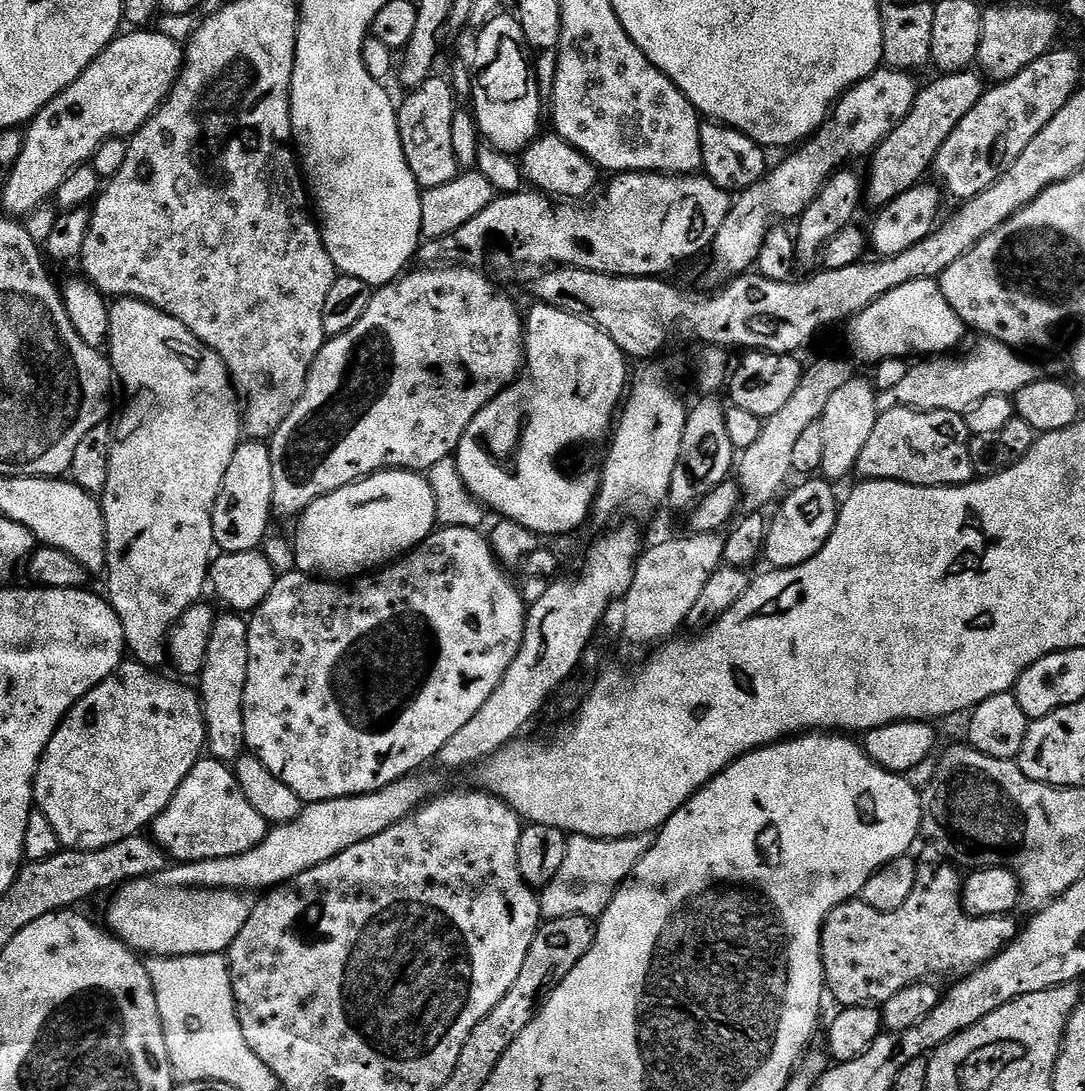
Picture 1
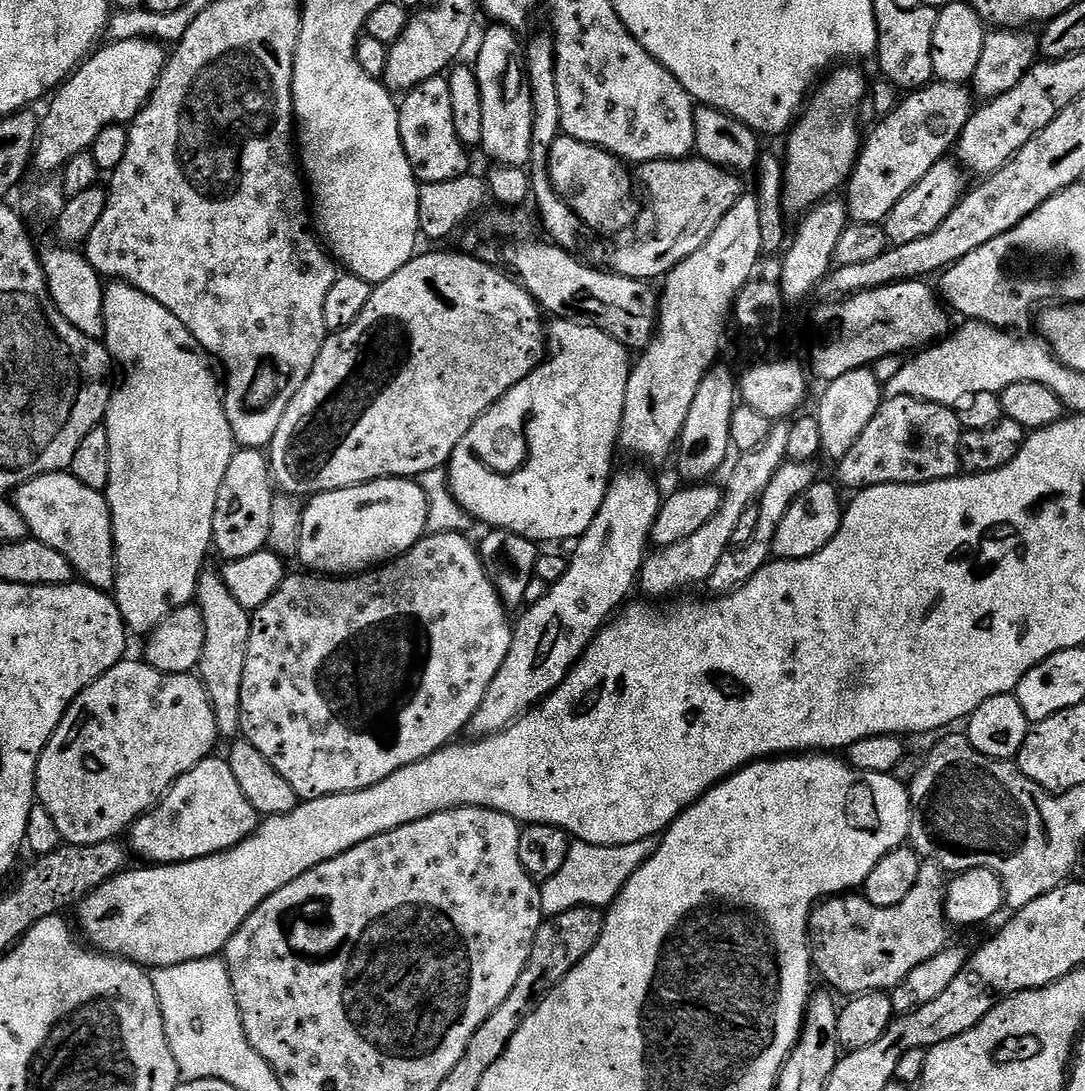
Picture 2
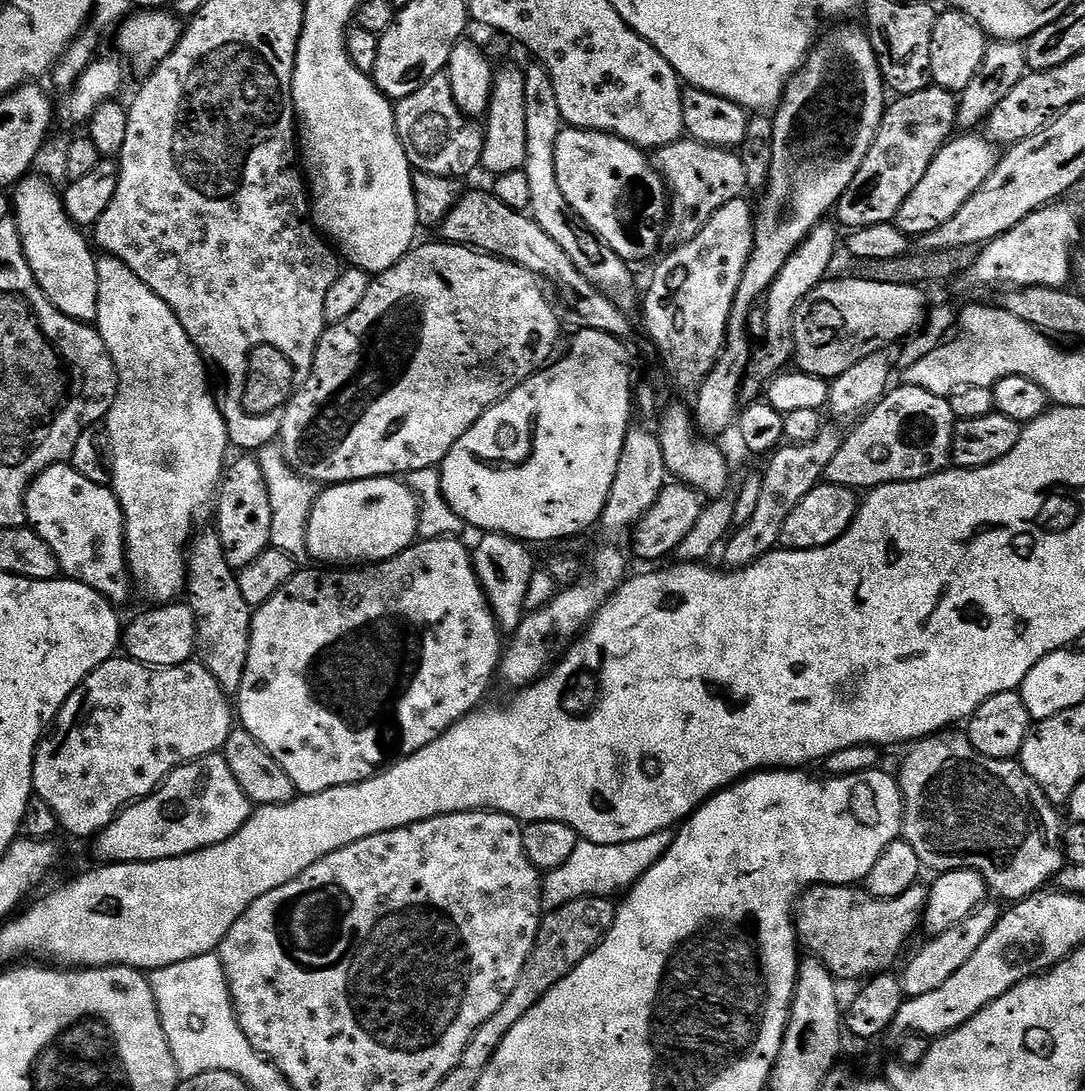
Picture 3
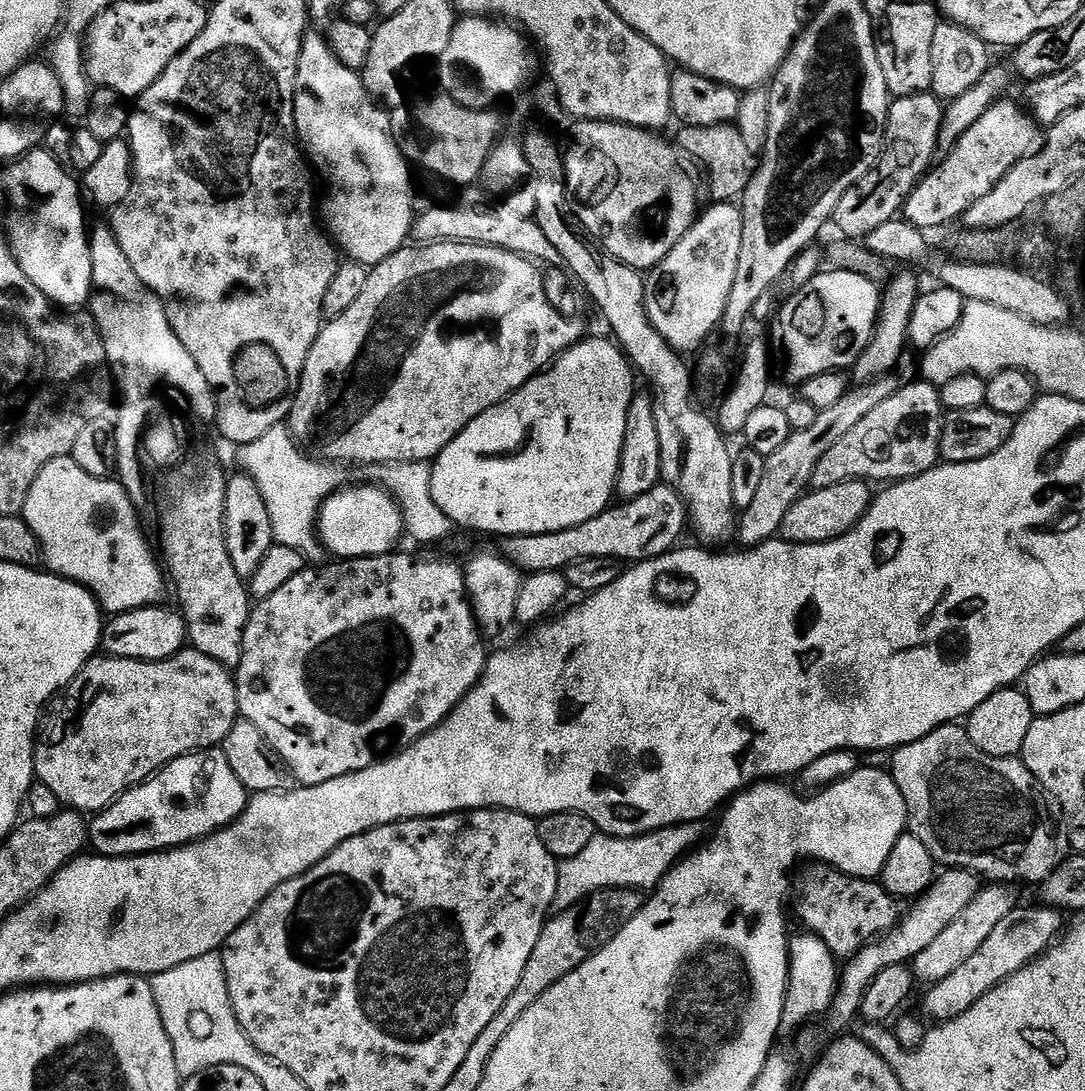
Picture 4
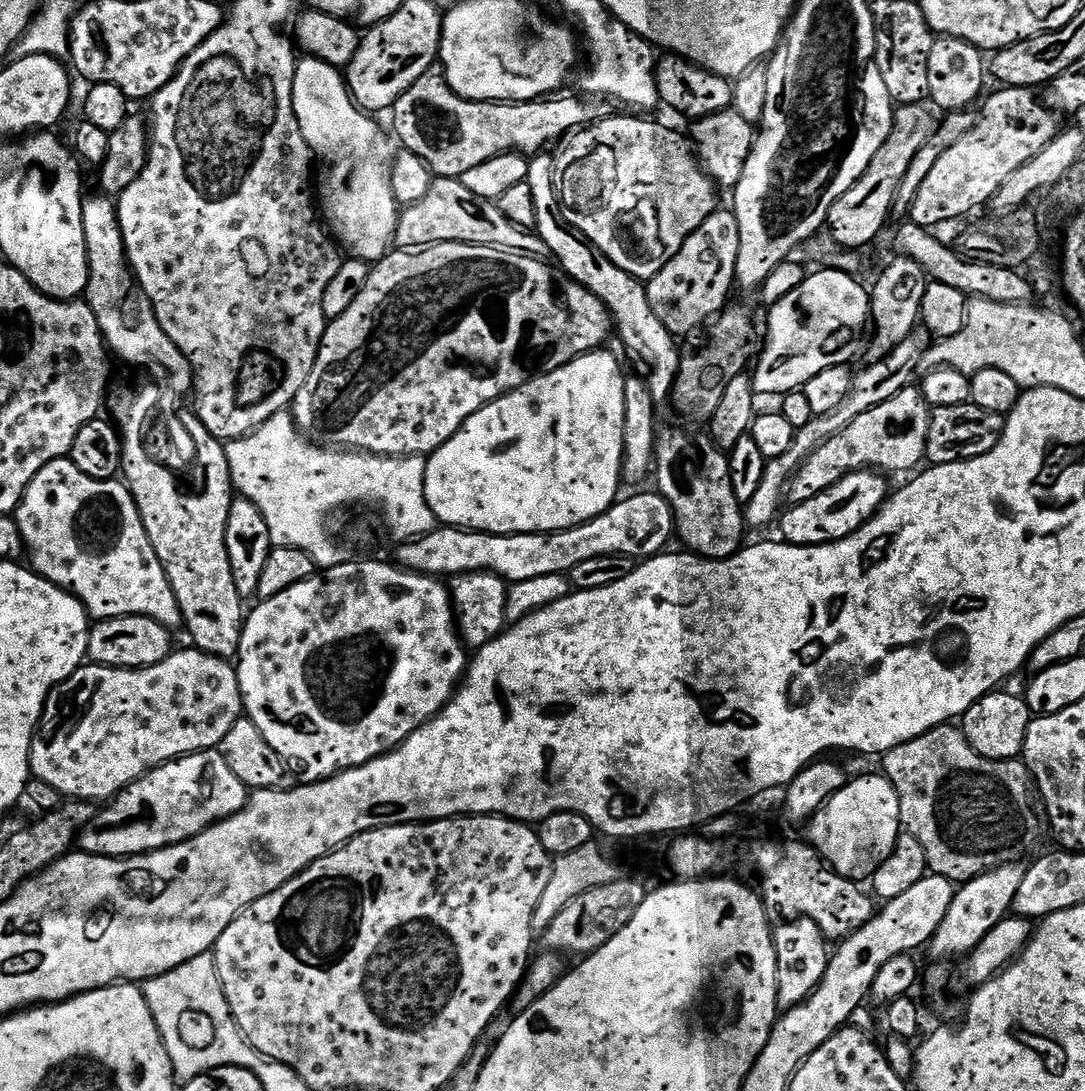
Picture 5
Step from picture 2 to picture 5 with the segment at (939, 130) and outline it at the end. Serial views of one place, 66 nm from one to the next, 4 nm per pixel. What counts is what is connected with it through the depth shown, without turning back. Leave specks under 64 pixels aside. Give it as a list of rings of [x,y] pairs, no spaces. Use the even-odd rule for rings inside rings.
[[[902,104],[893,111],[890,138],[886,138],[882,150],[874,154],[874,162],[870,162],[866,174],[862,174],[862,178],[858,178],[858,182],[854,182],[854,186],[850,186],[850,190],[838,198],[838,202],[834,202],[826,228],[842,246],[866,249],[867,244],[879,238],[880,231],[890,221],[898,186],[902,186],[902,178],[906,178],[910,162],[914,162],[918,150],[926,146],[938,123],[937,117],[932,117],[926,109],[924,104]]]

